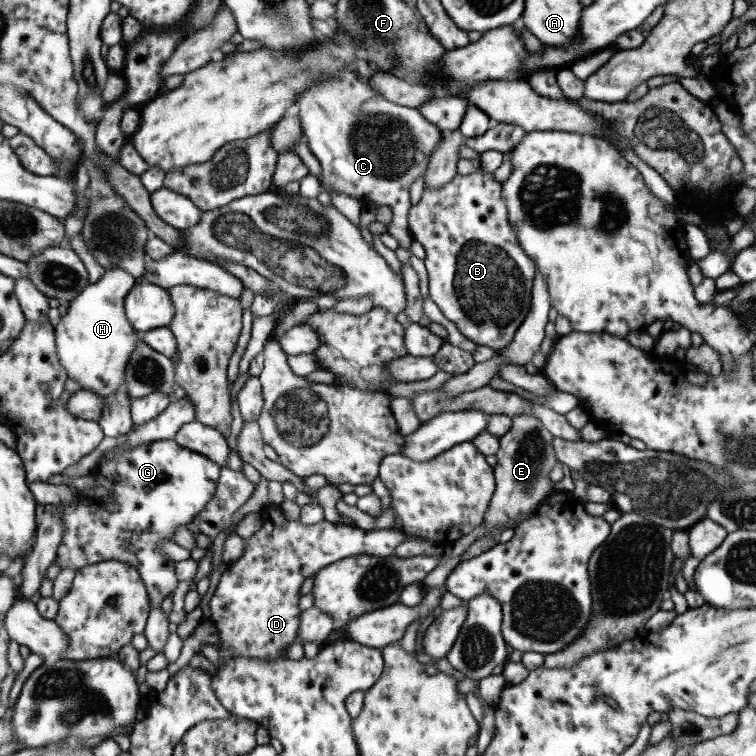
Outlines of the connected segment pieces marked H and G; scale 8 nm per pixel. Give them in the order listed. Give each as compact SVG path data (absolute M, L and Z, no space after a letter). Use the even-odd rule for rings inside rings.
M121 267L104 269L97 282L83 287L73 300L67 302L65 316L61 316L53 326L55 353L59 365L65 369L67 379L75 379L81 389L93 391L103 397L102 414L96 422L103 436L109 438L129 433L133 424L129 411L131 398L127 396L123 380L123 367L129 359L131 349L135 347L135 341L140 338L140 333L133 330L123 310L125 295L133 285L135 277L127 274Z
M172 439L159 440L149 445L141 444L138 448L133 448L133 451L118 449L111 454L109 450L101 456L104 458L101 461L98 460L96 469L91 472L95 479L95 486L79 492L77 500L71 504L61 504L61 502L55 504L61 507L61 519L63 519L65 532L61 536L53 564L59 564L60 570L71 568L77 571L81 567L105 560L125 562L135 567L142 584L145 585L149 606L155 607L161 604L165 596L172 596L175 588L179 586L175 576L175 563L156 550L156 543L163 539L171 541L171 535L177 527L189 524L189 521L203 510L213 495L221 467L197 452L182 448Z

